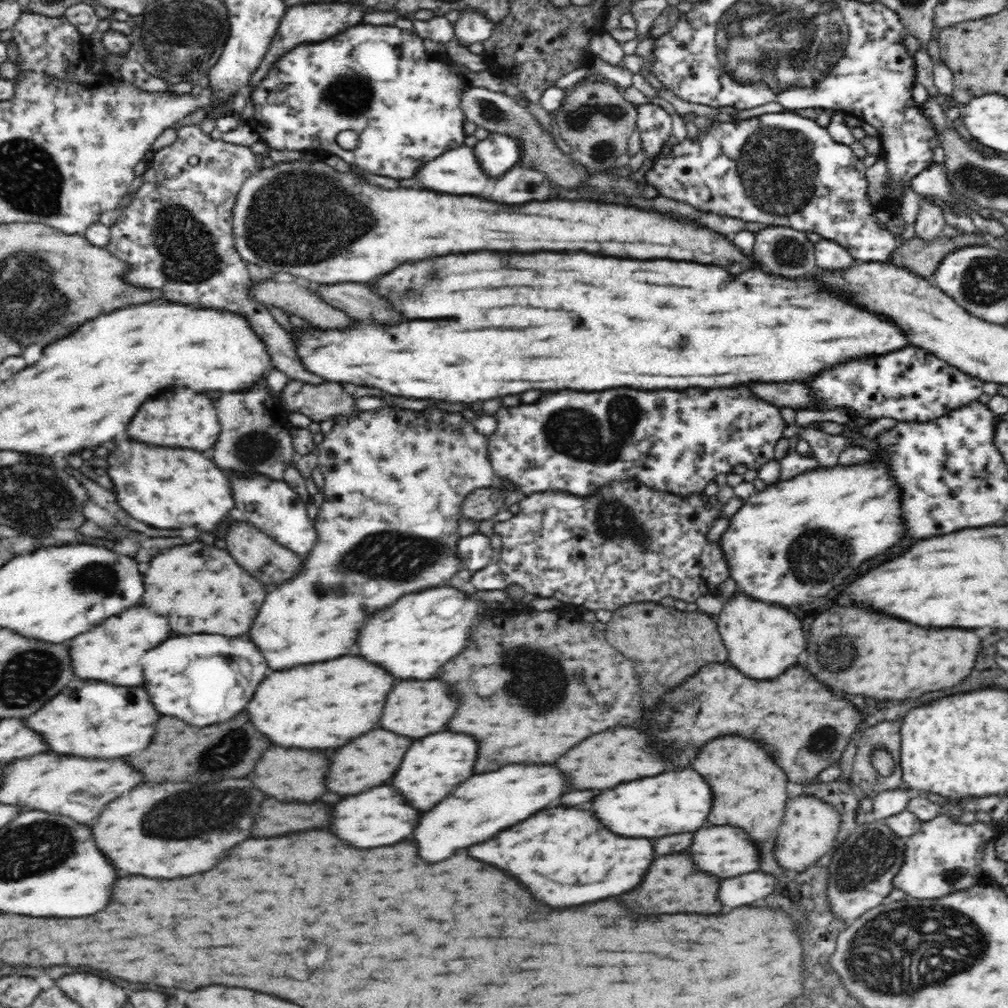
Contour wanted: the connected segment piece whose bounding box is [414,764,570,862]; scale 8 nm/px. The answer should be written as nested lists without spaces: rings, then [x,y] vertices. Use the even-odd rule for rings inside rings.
[[[520,764],[474,776],[440,806],[422,816],[414,834],[420,844],[420,856],[430,862],[450,858],[458,848],[476,846],[476,842],[484,842],[484,838],[494,838],[504,826],[512,826],[512,822],[524,822],[524,818],[530,818],[548,806],[564,806],[562,796],[566,794],[570,794],[570,790],[564,786],[564,778],[556,774],[556,766]]]

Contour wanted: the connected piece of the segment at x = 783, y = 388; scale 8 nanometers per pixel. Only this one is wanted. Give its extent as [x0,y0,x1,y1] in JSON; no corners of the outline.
[748,382,813,410]

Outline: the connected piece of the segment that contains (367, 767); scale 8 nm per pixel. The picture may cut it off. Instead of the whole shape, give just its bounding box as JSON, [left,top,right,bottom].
[328,730,412,794]

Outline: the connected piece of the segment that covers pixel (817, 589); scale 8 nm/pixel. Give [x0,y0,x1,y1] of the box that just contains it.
[719,462,906,606]

